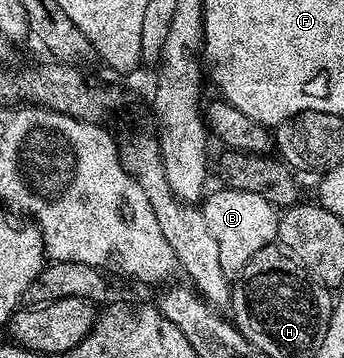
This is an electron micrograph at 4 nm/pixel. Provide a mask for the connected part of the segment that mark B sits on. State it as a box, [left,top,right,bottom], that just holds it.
[200,188,279,279]

